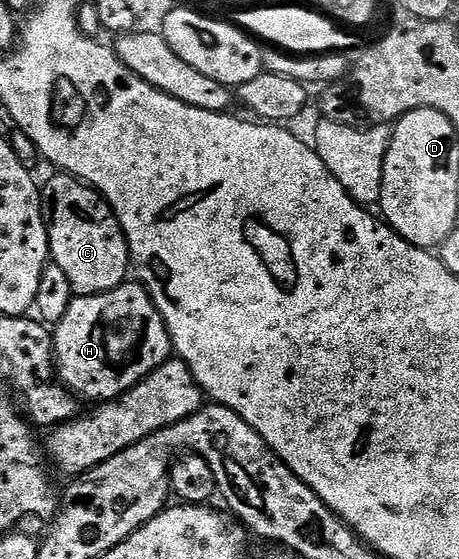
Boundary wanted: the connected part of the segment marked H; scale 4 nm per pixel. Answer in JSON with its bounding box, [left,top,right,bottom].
[54,281,173,401]

